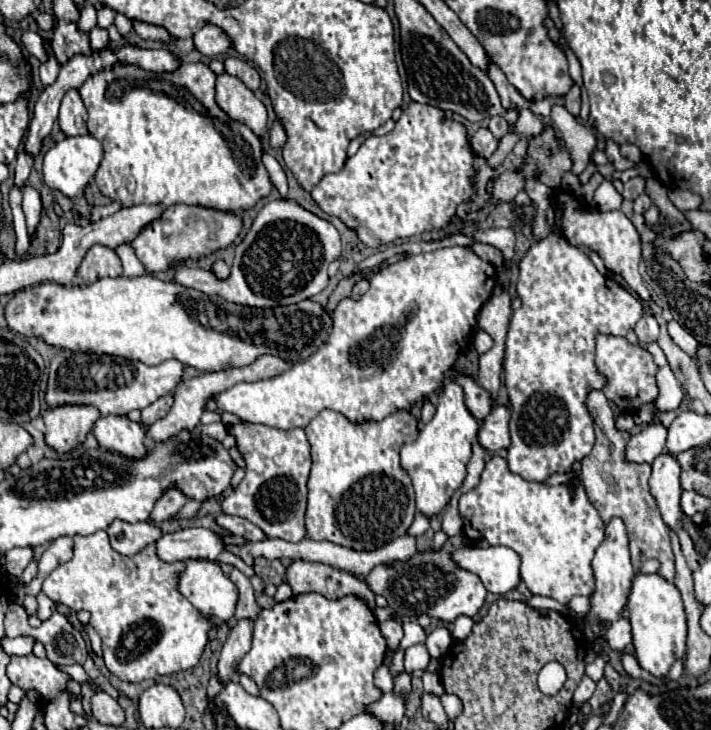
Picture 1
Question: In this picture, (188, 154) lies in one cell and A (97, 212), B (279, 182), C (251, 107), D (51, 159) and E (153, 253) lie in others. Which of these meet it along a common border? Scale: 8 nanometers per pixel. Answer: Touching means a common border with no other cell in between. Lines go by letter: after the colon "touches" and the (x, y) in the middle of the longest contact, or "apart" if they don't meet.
A: touches (119, 203)
B: touches (266, 169)
C: touches (229, 115)
D: touches (102, 154)
E: touches (203, 207)

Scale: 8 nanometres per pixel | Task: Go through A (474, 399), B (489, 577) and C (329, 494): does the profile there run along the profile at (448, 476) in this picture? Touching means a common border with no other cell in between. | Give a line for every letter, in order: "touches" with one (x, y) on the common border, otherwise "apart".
A: touches (464, 401)
B: apart
C: touches (408, 473)

